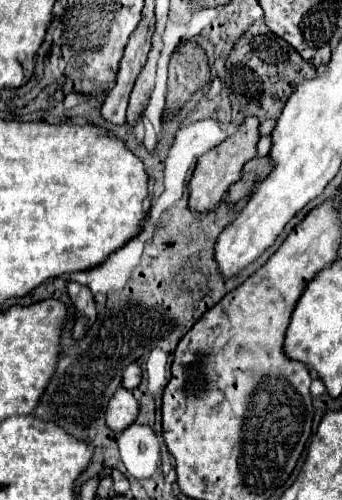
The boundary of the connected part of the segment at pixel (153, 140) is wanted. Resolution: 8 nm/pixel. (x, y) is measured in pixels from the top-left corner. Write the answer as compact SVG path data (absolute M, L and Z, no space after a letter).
M144 115L142 116L142 122L145 127L145 137L144 137L143 144L148 151L152 152L158 143L156 132L152 123Z

